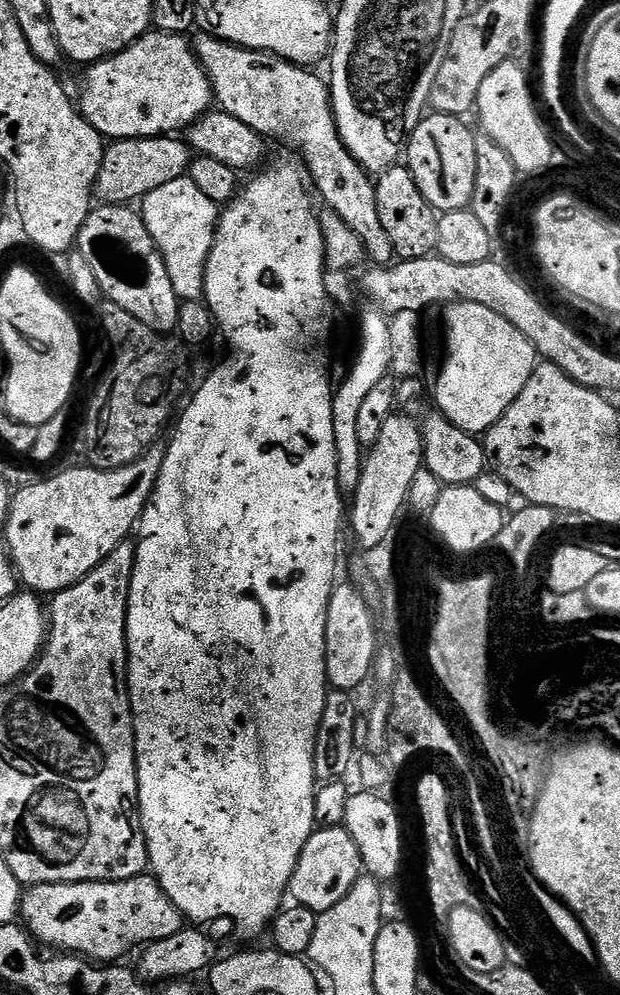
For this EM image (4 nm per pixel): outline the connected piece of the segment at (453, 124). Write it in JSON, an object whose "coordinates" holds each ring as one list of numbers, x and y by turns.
{"coordinates":[[445,112,425,115,406,145,406,166,412,172,414,182,418,182,422,198,440,214,468,208,472,202,477,133,471,132,464,122,461,117,447,116]]}

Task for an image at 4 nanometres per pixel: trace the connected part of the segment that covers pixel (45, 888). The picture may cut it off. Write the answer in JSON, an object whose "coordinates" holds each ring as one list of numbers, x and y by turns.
{"coordinates":[[151,874,118,882,34,884,23,893,18,916,40,943,101,962,119,961,131,948,170,938,186,927,184,915]]}

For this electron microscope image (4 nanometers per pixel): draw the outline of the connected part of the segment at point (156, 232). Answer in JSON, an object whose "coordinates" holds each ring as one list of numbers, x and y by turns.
{"coordinates":[[187,175,174,182,166,182,166,186,158,186,158,190,150,190,150,194,142,197,142,215,146,222,146,230,150,230,150,238,158,246,162,258,166,262,166,270,170,270,170,282,174,282,174,290,181,301,199,300,204,295,204,271,210,258,212,243,216,237,216,226,220,223,221,209]]}

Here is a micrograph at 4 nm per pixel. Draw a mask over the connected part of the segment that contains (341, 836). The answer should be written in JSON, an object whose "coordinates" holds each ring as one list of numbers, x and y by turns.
{"coordinates":[[344,826,317,827,298,858,298,866,292,875,291,899,317,914,325,912,338,906,338,902,350,894,363,872,364,863,362,854,358,854,358,842,354,842]]}

